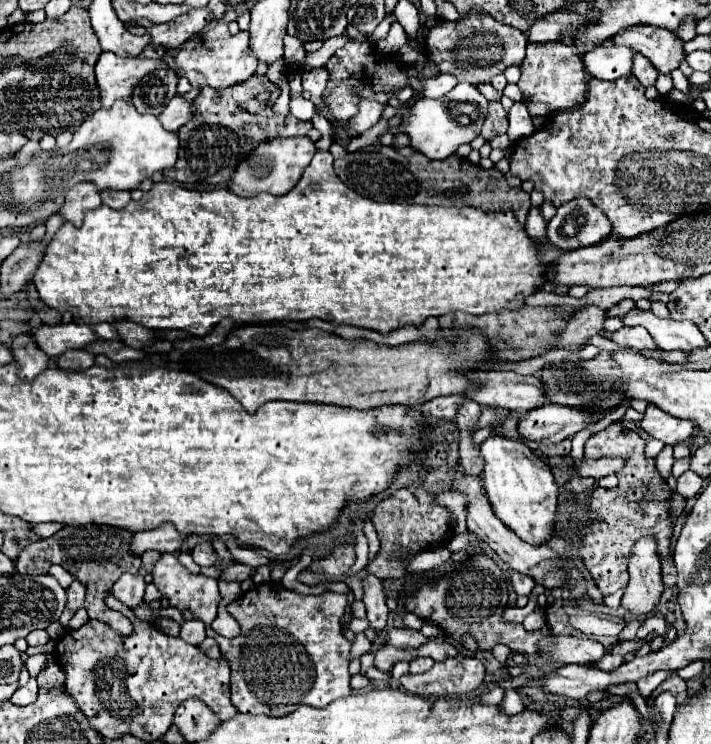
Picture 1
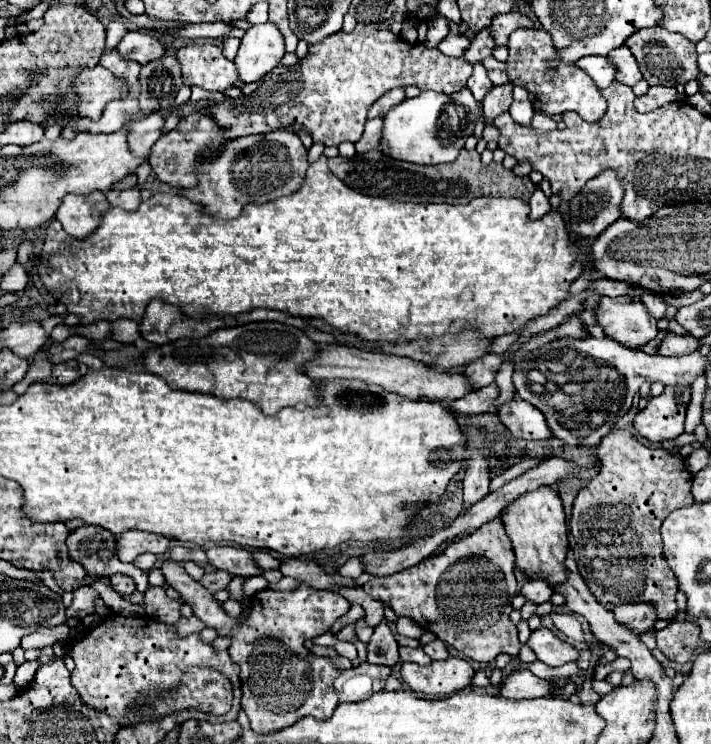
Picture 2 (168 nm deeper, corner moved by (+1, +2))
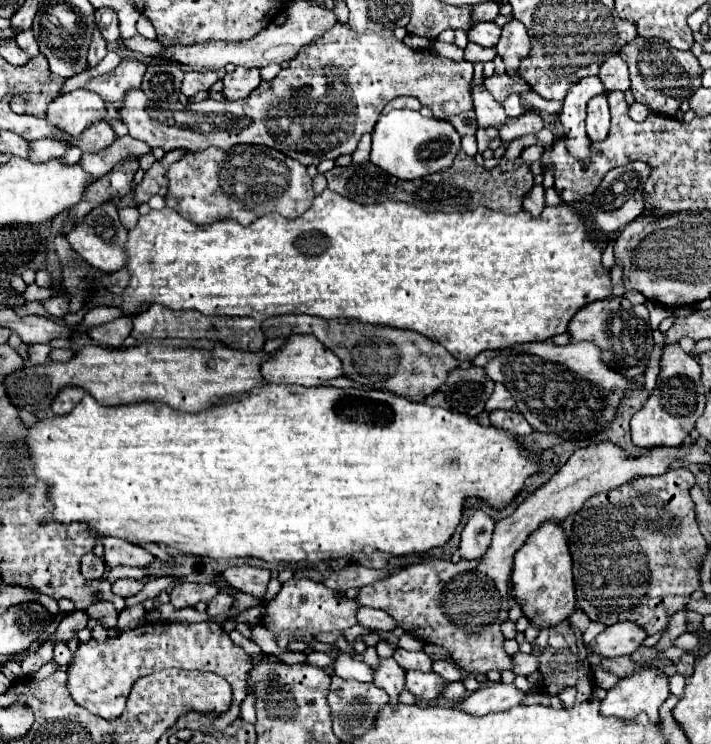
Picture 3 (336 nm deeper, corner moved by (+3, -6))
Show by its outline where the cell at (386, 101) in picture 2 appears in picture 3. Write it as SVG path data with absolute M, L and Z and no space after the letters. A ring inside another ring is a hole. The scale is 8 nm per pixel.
M397 96L393 98L385 108L383 112L391 112L395 108L409 108L409 110L419 110L421 108L421 102L417 98L411 98L411 96Z

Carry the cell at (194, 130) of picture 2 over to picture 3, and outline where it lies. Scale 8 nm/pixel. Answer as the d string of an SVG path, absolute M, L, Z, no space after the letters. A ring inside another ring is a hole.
M175 148L175 150L169 150L161 160L157 160L147 172L145 172L145 178L141 180L141 184L137 186L135 190L135 202L141 204L141 202L147 202L151 198L151 194L161 194L165 196L167 194L167 188L169 188L169 180L167 180L167 170L173 162L181 160L181 156L185 156L187 150L183 148Z

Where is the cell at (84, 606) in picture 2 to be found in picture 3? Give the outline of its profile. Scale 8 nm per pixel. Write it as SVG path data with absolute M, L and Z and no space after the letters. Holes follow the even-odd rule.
M103 600L93 602L85 612L89 618L103 622L107 628L117 628L117 610L113 608L111 602L103 602Z

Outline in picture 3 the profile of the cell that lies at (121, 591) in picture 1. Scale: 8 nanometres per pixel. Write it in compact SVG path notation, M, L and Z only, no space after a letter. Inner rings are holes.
M117 580L113 584L113 594L127 598L141 592L141 588L143 588L143 580Z

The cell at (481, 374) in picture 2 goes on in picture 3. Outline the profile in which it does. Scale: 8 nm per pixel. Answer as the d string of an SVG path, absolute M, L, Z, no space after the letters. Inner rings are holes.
M473 366L469 370L455 368L441 390L445 392L447 402L455 412L479 416L483 412L485 400L493 392L493 386L495 384L489 382L485 368Z

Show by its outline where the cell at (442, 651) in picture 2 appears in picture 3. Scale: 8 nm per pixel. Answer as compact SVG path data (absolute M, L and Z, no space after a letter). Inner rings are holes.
M435 660L435 662L433 662L433 670L437 670L447 682L461 680L459 668L457 668L453 662L449 662L449 660Z

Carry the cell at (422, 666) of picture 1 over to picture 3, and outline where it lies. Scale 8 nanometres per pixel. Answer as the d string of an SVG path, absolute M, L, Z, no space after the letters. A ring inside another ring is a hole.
M397 648L393 652L395 662L405 668L405 670L419 670L419 672L429 672L431 670L431 658L425 652L409 652L403 648Z

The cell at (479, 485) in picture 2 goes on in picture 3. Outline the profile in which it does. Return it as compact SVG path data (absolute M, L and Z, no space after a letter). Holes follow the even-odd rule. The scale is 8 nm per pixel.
M479 508L473 510L473 514L469 516L469 520L461 532L461 546L459 546L461 558L467 558L467 560L479 558L479 554L489 548L493 524L495 522L491 520L491 516L487 512L483 512Z

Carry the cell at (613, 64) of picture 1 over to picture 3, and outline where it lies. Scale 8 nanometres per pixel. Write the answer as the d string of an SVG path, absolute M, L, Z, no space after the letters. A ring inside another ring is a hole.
M587 76L575 82L563 100L559 120L565 128L565 136L569 138L567 146L571 148L571 154L575 158L587 158L587 148L591 140L585 134L585 106L591 96L603 94L603 90L605 88L599 76Z

